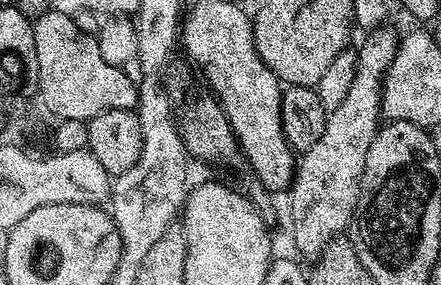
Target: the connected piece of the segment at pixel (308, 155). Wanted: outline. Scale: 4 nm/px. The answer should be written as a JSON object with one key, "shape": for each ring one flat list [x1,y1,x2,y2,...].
{"shape":[[384,24,368,33,363,47,358,47,357,72,353,76,353,85,345,100,330,110,325,124,325,132,321,132,321,140,313,144,313,148,302,151,298,155,295,177,291,179,289,207,292,212,293,233,296,236,296,248,305,259,314,260,327,247,329,240,340,237,350,227,359,199,359,181,365,172,365,156,369,156,369,144,373,144,373,136,381,125,381,96,383,95,383,78,387,75,389,64,393,64,393,56,399,47,400,35]]}

